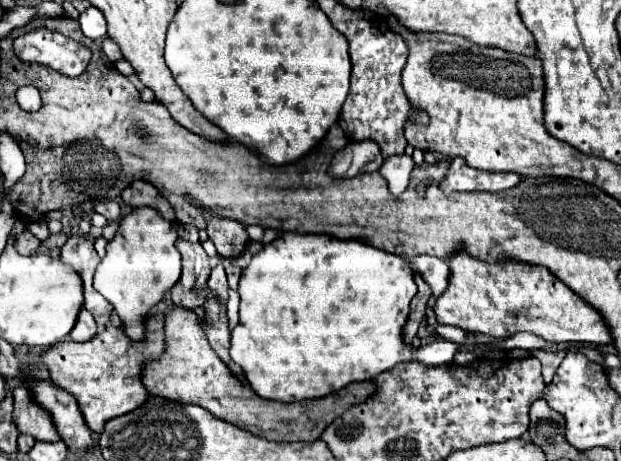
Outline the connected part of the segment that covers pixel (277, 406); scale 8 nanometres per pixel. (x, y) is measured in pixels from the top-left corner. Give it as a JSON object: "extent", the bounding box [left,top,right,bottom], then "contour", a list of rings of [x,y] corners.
{"extent":[144,307,376,441],"contour":[[[174,307],[166,313],[166,353],[162,359],[152,361],[144,367],[144,385],[150,395],[166,397],[178,403],[194,403],[216,417],[248,429],[250,433],[270,439],[270,441],[314,441],[322,435],[330,421],[342,415],[350,405],[344,403],[344,397],[352,391],[358,391],[358,403],[366,401],[374,395],[376,387],[372,381],[352,383],[346,389],[332,393],[328,397],[316,401],[302,401],[302,403],[282,403],[282,401],[268,401],[262,399],[252,391],[250,385],[240,383],[232,371],[224,365],[224,361],[214,353],[210,347],[206,333],[202,329],[202,321],[190,309]]]}

